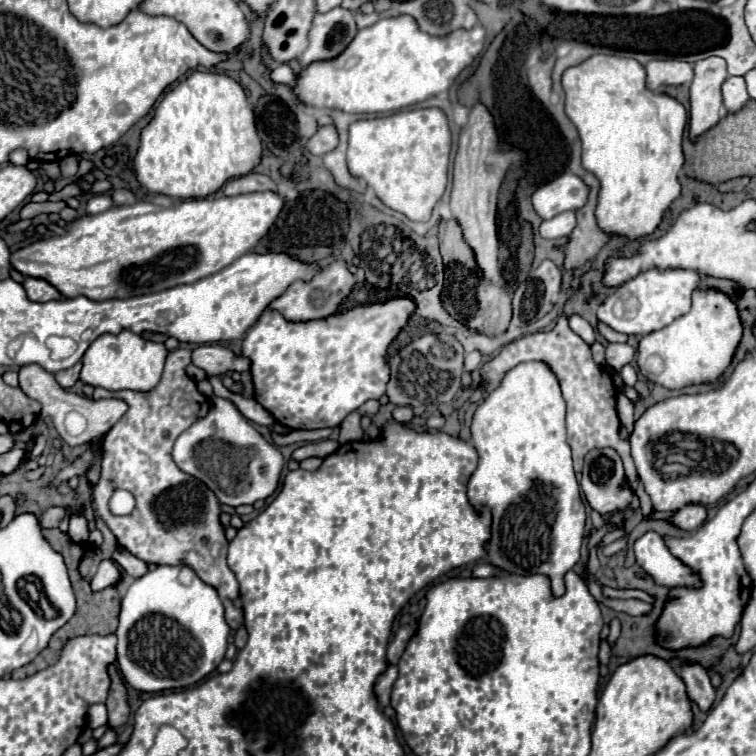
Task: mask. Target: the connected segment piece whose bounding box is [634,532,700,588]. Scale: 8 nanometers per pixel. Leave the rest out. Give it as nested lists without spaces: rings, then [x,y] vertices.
[[[646,532],[634,542],[634,556],[642,570],[656,582],[666,588],[670,586],[700,586],[700,580],[688,566],[674,558],[662,536],[656,532]]]

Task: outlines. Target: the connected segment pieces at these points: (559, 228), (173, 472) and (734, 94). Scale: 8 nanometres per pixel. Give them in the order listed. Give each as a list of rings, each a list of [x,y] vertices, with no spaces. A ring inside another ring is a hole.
[[[562,212],[558,216],[554,216],[552,220],[544,220],[540,226],[540,234],[542,238],[554,240],[554,238],[566,238],[572,234],[576,226],[576,214],[574,212]]]
[[[176,348],[168,352],[166,366],[162,372],[162,378],[158,386],[150,392],[136,392],[136,390],[106,390],[106,388],[94,388],[94,400],[102,398],[122,398],[128,402],[128,412],[122,416],[122,420],[106,434],[104,440],[104,460],[102,460],[102,472],[98,482],[94,484],[94,510],[96,514],[106,522],[106,526],[116,536],[116,542],[120,548],[128,550],[132,556],[144,560],[146,564],[184,564],[190,566],[200,580],[214,586],[218,590],[218,596],[226,610],[226,622],[232,630],[238,630],[244,622],[242,610],[234,604],[238,598],[238,580],[232,574],[232,570],[226,564],[226,548],[228,540],[224,536],[224,528],[220,524],[220,502],[214,496],[212,490],[206,488],[204,482],[198,482],[196,478],[184,474],[172,460],[172,446],[174,440],[192,426],[198,418],[202,418],[208,408],[210,400],[202,396],[196,390],[196,382],[186,376],[184,368],[190,364],[190,350]],[[116,488],[124,488],[132,492],[136,498],[136,506],[132,514],[128,516],[114,516],[108,510],[108,500]]]
[[[730,76],[724,86],[722,86],[722,100],[724,108],[728,114],[734,114],[742,110],[748,104],[748,92],[746,92],[746,82],[740,76]]]

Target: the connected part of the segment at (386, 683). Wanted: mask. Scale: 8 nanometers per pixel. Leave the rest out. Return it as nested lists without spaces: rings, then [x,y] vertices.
[[[389,664],[385,672],[383,672],[376,680],[374,685],[374,693],[376,694],[378,704],[381,708],[390,705],[390,695],[393,684],[398,678],[397,665]]]

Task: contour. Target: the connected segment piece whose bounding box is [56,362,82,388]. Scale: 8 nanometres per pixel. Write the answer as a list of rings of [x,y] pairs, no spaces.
[[[78,362],[78,364],[74,364],[74,366],[68,368],[68,370],[60,370],[60,372],[56,372],[56,380],[58,380],[58,384],[60,384],[62,388],[70,388],[70,386],[78,380],[80,368],[82,368],[82,364]]]

